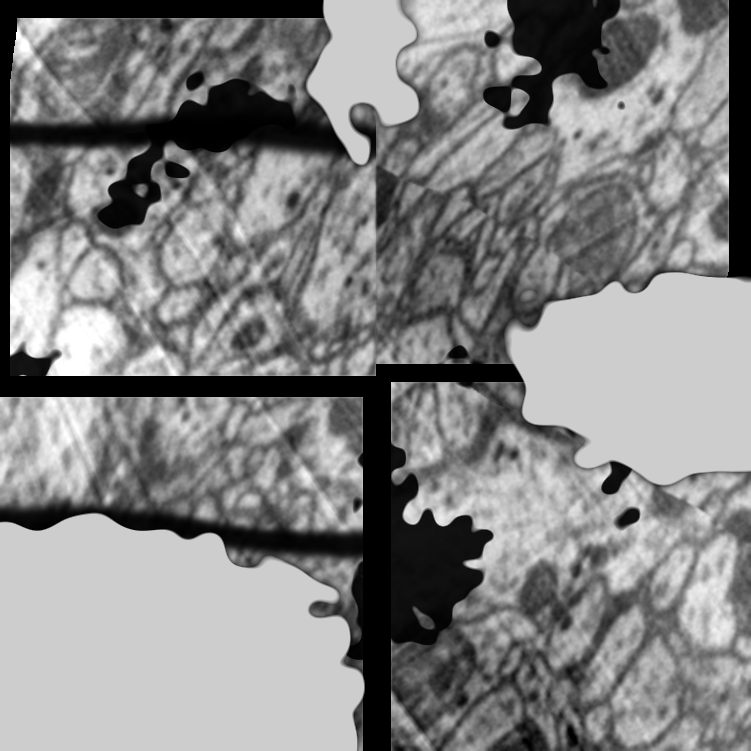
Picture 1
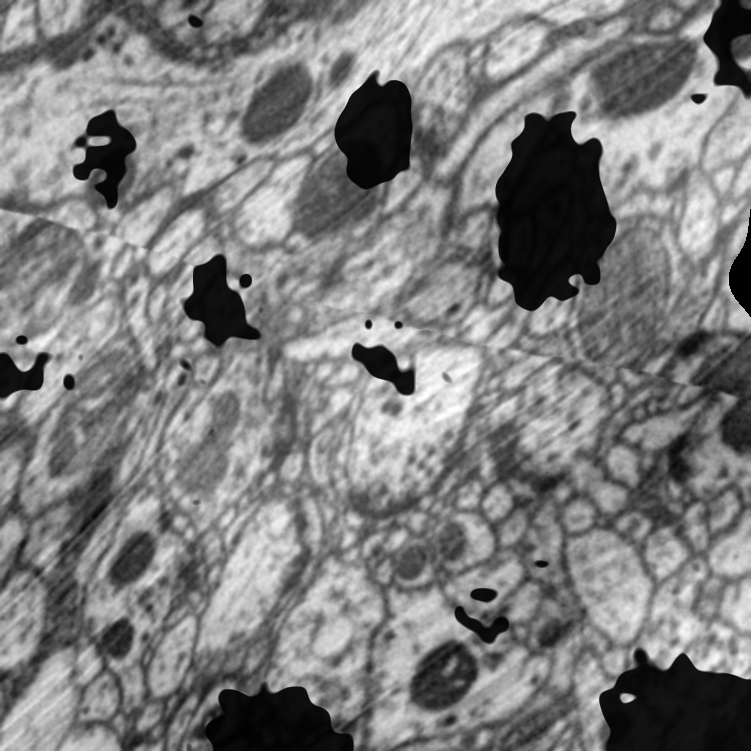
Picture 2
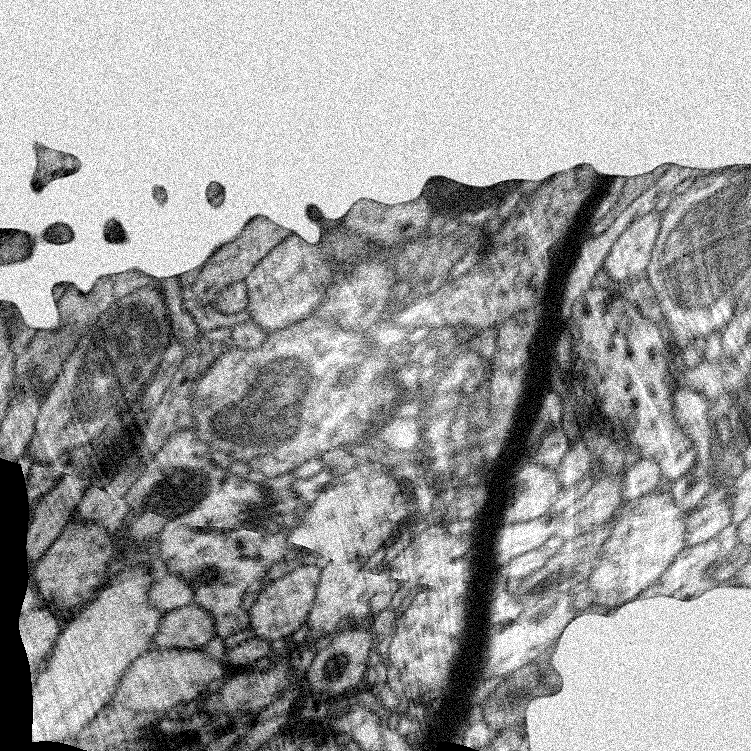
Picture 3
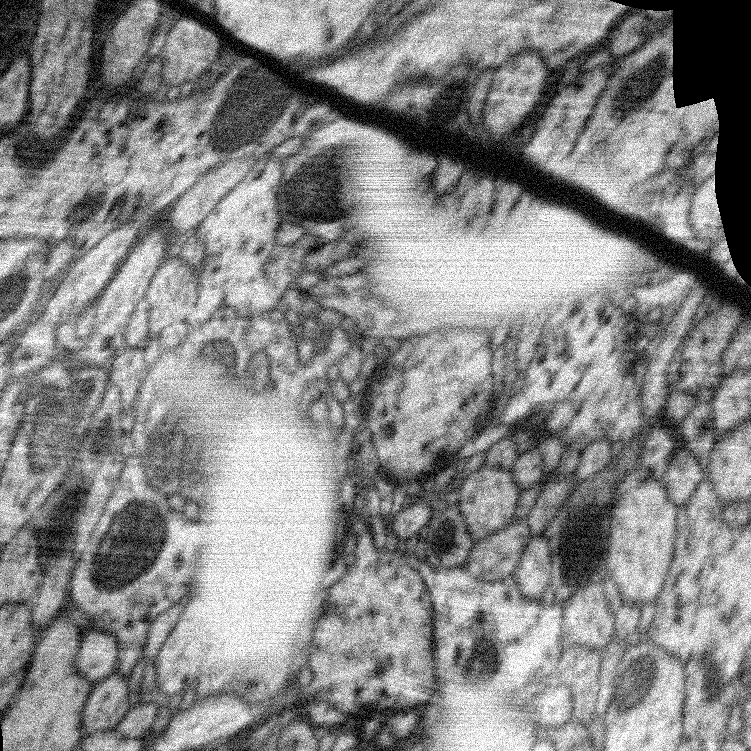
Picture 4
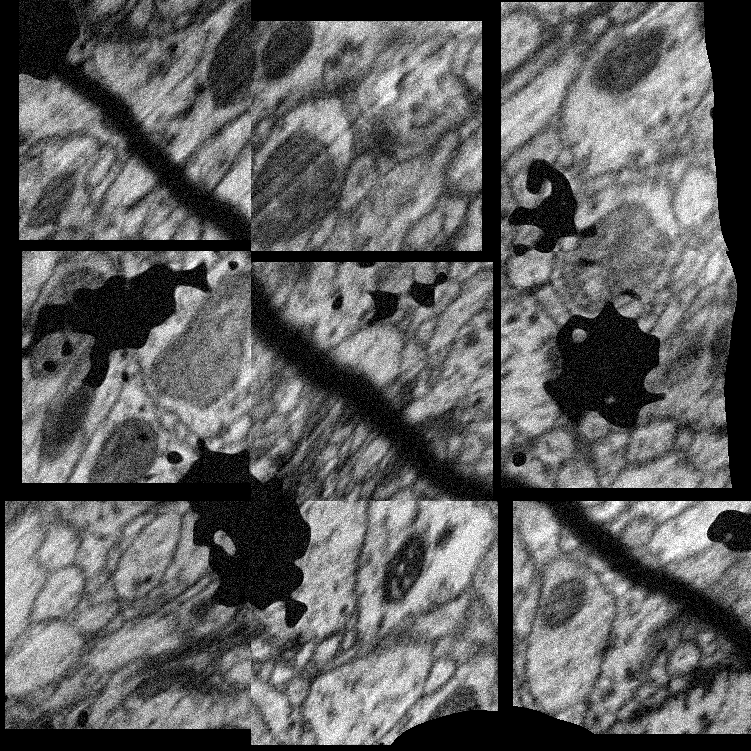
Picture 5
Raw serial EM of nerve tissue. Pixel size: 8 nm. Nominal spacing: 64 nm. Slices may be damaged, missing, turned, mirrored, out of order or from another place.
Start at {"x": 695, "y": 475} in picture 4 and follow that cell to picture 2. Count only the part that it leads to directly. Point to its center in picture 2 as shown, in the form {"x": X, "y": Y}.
{"x": 663, "y": 559}

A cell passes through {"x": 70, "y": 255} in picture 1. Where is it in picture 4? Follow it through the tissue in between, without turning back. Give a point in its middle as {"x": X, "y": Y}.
{"x": 96, "y": 659}

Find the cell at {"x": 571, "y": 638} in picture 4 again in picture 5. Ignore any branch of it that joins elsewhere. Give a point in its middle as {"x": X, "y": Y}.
{"x": 566, "y": 647}

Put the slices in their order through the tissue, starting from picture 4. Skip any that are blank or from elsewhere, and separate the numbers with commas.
4, 5, 3, 2, 1

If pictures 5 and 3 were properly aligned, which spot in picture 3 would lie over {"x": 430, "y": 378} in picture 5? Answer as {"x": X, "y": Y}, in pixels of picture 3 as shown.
{"x": 560, "y": 364}

